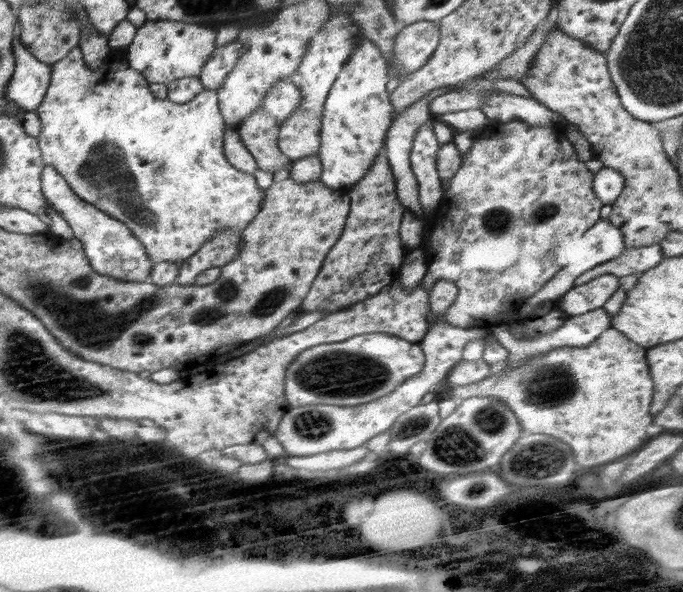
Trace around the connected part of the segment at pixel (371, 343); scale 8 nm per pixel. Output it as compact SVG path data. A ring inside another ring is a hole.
M386 333L359 335L339 343L319 344L307 348L288 365L285 372L284 396L291 407L306 405L356 406L382 398L404 380L423 369L424 352L418 342L408 342Z

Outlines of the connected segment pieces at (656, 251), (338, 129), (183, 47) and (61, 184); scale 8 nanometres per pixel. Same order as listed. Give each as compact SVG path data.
M659 244L642 248L625 248L614 260L599 264L577 276L573 286L582 286L604 274L613 274L622 278L638 272L643 273L660 264L662 259L664 258Z
M360 39L348 60L336 73L322 111L321 143L317 155L322 165L319 180L334 194L345 194L368 172L376 155L383 150L386 131L398 116L391 107L386 84L390 74L386 58L376 44Z
M163 20L146 21L126 49L128 64L149 83L170 84L179 78L199 76L200 69L215 49L214 28L196 23Z
M50 165L40 175L41 191L51 207L60 214L83 244L90 266L98 273L126 282L145 282L152 275L154 262L146 254L144 245L119 220L76 196L63 176Z

